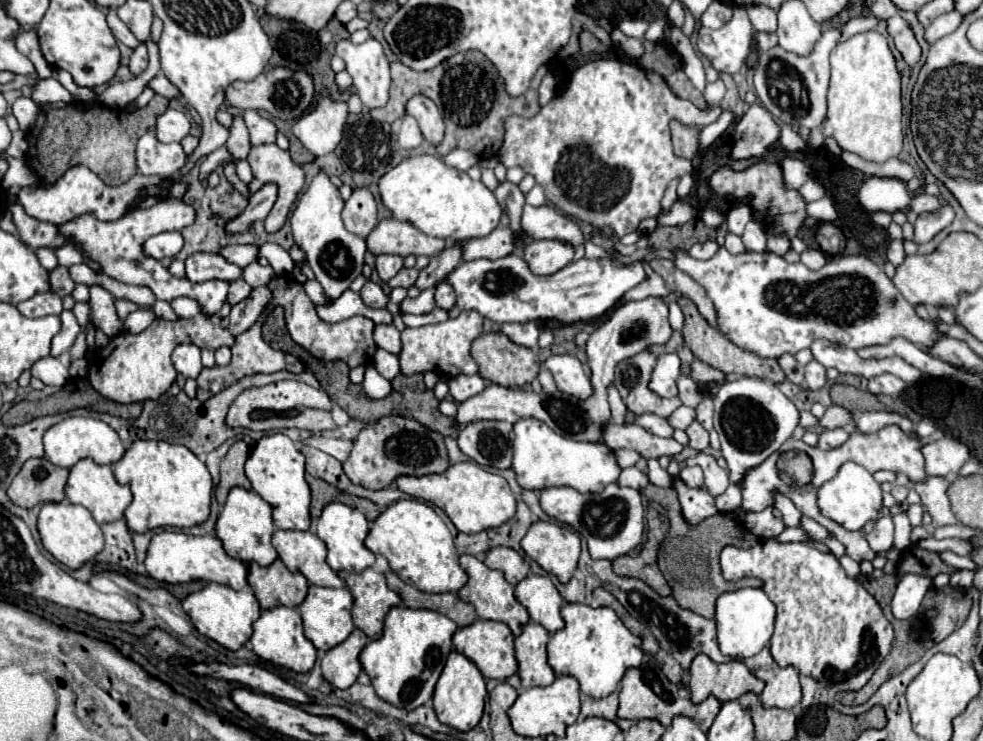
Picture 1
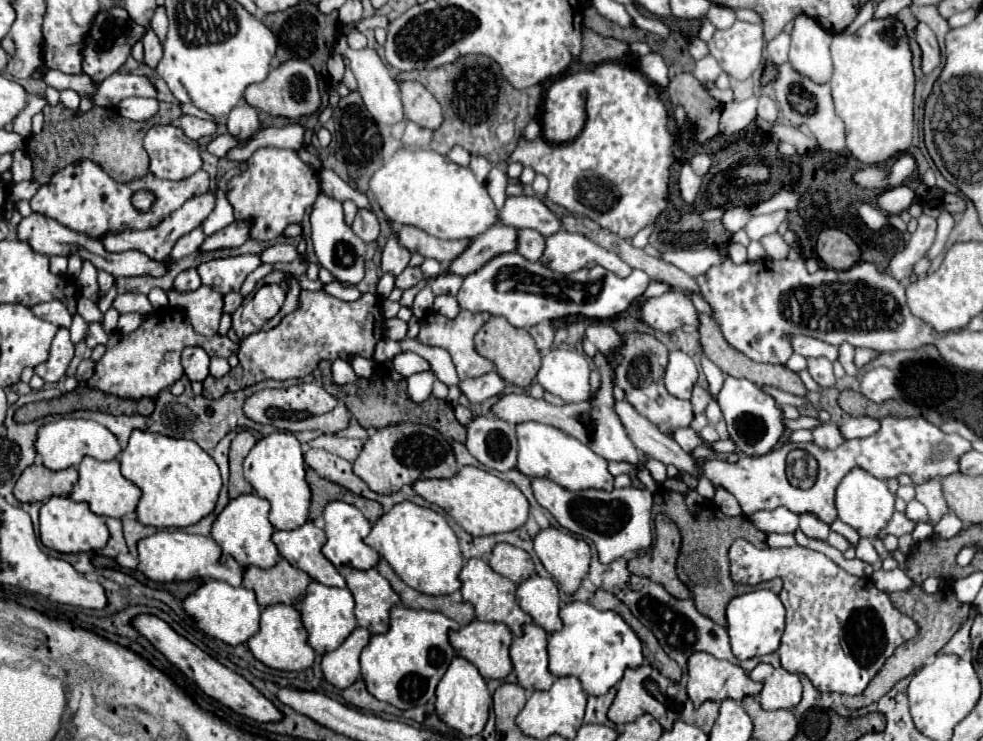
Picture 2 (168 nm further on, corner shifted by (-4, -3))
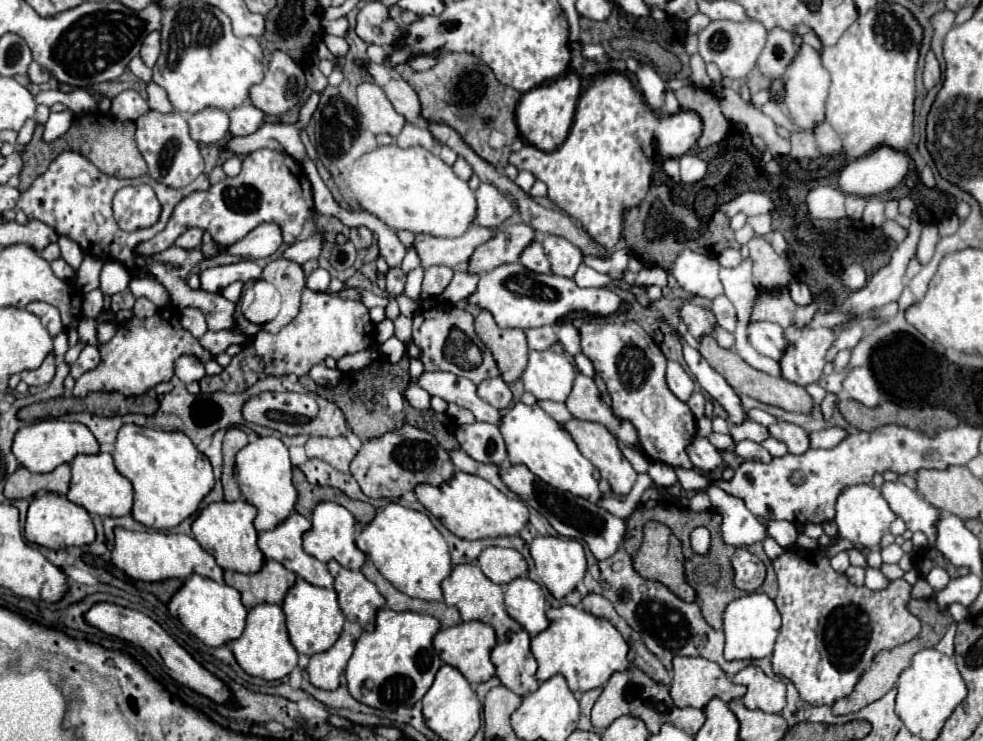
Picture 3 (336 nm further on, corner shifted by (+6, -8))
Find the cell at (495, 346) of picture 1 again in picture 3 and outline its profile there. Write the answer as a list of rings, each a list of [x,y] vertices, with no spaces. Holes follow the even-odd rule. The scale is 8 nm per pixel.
[[[481,311],[475,319],[475,331],[483,343],[491,349],[505,383],[513,383],[521,377],[527,363],[527,339],[521,329],[497,327],[489,311]]]

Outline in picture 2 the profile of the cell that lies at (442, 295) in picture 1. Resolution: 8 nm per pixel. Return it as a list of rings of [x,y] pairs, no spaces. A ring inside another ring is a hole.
[[[439,274],[429,286],[431,286],[431,290],[433,290],[435,296],[441,296],[441,294],[457,296],[457,292],[461,288],[461,282],[463,282],[461,276],[455,276],[455,274]]]

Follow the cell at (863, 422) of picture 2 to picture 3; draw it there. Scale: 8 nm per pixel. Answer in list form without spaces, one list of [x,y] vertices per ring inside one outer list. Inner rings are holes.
[[[829,427],[829,429],[823,429],[823,431],[809,433],[809,445],[811,445],[813,449],[817,449],[817,447],[821,447],[821,449],[831,449],[831,447],[835,447],[837,443],[841,443],[845,435],[847,435],[845,429],[841,429],[841,427]]]

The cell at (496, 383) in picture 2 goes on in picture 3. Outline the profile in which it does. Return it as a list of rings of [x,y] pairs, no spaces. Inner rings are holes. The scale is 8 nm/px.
[[[499,377],[497,379],[485,379],[483,383],[479,383],[477,385],[477,395],[485,403],[489,403],[489,405],[493,405],[497,409],[509,407],[509,403],[513,399],[513,393],[511,393],[509,385],[503,379],[499,379]]]

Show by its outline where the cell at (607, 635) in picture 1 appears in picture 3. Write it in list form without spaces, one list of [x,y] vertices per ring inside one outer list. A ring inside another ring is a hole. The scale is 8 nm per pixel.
[[[563,605],[563,607],[555,607],[555,609],[551,607],[547,611],[547,619],[549,619],[549,627],[531,639],[531,653],[539,665],[537,667],[539,681],[547,681],[553,675],[563,675],[567,679],[567,685],[571,691],[589,691],[589,689],[605,685],[607,679],[615,671],[625,671],[629,667],[629,661],[627,661],[629,647],[627,647],[625,639],[621,637],[621,633],[607,619],[595,617],[573,605]]]

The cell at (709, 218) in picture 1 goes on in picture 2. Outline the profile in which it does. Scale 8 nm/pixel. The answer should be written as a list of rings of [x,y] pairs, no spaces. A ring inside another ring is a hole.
[[[729,208],[725,210],[721,222],[729,232],[737,232],[739,228],[745,228],[749,218],[751,218],[751,212],[747,208]]]

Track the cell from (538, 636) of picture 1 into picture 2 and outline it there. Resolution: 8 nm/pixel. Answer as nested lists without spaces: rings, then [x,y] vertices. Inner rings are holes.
[[[537,624],[523,626],[523,636],[515,638],[509,654],[515,660],[519,684],[525,690],[549,690],[555,676],[547,668],[547,632]]]

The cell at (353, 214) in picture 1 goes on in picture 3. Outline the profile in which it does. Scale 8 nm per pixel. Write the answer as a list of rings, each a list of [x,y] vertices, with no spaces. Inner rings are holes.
[[[353,227],[351,229],[351,243],[357,249],[369,249],[369,245],[373,243],[373,233],[367,227]]]

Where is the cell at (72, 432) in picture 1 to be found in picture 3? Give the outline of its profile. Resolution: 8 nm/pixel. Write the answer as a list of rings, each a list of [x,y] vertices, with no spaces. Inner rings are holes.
[[[45,419],[45,421],[37,421],[37,423],[21,427],[13,439],[13,455],[17,457],[19,465],[23,465],[25,469],[29,469],[33,473],[49,473],[55,467],[69,463],[79,453],[87,453],[87,455],[99,453],[93,433],[83,423]]]

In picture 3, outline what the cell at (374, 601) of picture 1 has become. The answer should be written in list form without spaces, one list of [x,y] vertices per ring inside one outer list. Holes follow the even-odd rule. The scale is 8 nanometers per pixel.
[[[335,561],[329,563],[329,571],[335,577],[335,591],[343,615],[349,621],[359,623],[365,631],[371,631],[375,627],[377,609],[385,605],[377,587],[361,571],[345,569]]]

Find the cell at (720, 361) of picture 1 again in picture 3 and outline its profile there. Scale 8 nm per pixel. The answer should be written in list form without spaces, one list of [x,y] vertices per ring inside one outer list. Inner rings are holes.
[[[707,335],[707,337],[701,339],[701,343],[699,343],[699,353],[707,359],[707,363],[709,363],[715,371],[719,371],[719,373],[727,379],[727,383],[729,383],[737,393],[749,395],[749,397],[753,397],[753,399],[765,403],[765,405],[781,407],[781,409],[785,409],[785,411],[811,413],[811,409],[813,409],[813,399],[811,399],[809,393],[805,391],[805,387],[795,385],[795,383],[789,383],[789,381],[785,381],[785,379],[781,379],[781,377],[771,377],[771,375],[767,375],[767,373],[763,373],[763,371],[757,371],[757,369],[749,367],[737,353],[733,353],[733,349],[723,349],[723,347],[719,347],[717,341],[715,341],[711,335]]]

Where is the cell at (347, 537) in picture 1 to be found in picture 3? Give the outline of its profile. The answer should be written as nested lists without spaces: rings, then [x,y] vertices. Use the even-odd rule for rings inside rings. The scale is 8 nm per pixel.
[[[323,501],[313,509],[311,529],[303,535],[303,549],[323,563],[335,559],[345,569],[359,569],[365,563],[365,553],[355,545],[355,517],[333,501]]]

